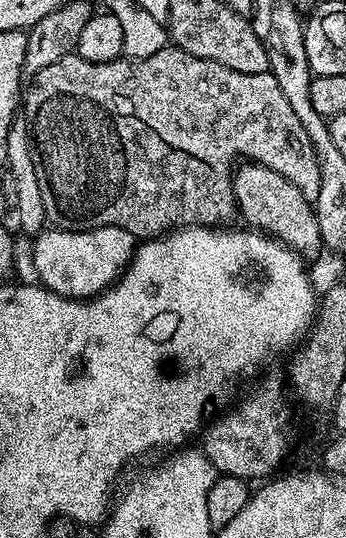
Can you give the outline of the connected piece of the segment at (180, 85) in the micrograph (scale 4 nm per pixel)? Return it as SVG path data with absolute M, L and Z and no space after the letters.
M174 45L161 48L157 53L153 53L153 57L120 57L108 63L85 61L78 53L72 53L61 57L61 61L41 69L41 73L33 76L25 95L25 111L26 107L25 118L27 126L31 128L31 145L41 185L41 201L45 201L48 224L61 231L92 231L98 227L120 227L146 241L185 227L215 229L220 225L230 224L227 222L237 215L233 168L236 166L235 158L238 155L241 157L240 160L259 163L262 167L273 169L273 173L281 173L285 181L293 181L293 185L301 189L306 199L314 201L317 189L321 189L321 173L313 141L309 141L305 125L297 121L297 113L293 113L285 93L281 93L281 85L277 85L277 77L273 77L270 70L261 73L237 73L217 61L193 57L193 53L185 53Z

